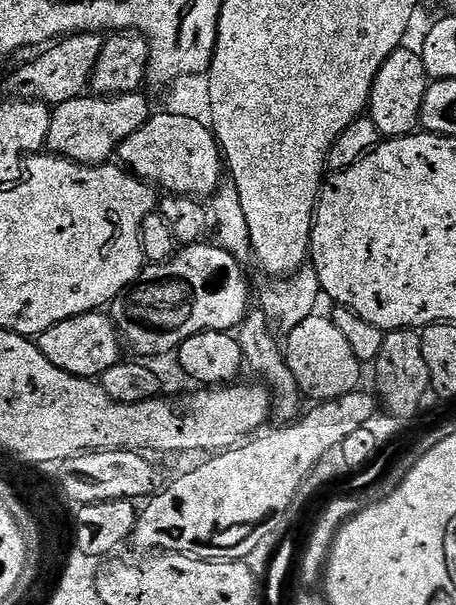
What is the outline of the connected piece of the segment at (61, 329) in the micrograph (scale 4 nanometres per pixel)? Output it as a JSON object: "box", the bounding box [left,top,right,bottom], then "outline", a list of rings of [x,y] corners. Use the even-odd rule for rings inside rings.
{"box":[36,312,124,380],"outline":[[[95,312],[92,314],[81,314],[75,318],[64,320],[52,328],[48,328],[43,334],[36,338],[40,352],[56,364],[64,372],[72,376],[80,376],[91,380],[97,379],[108,368],[112,368],[123,361],[124,343],[118,337],[118,330],[114,326],[114,320],[106,312]]]}

